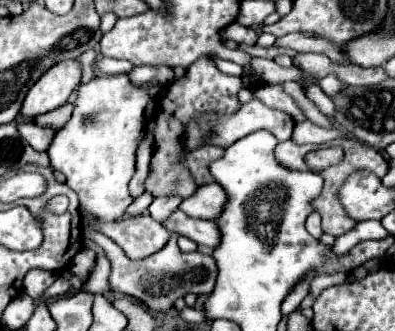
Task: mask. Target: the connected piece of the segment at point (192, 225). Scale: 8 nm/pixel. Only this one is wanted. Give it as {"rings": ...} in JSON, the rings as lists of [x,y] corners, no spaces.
{"rings":[[[174,211],[168,221],[164,221],[164,227],[168,231],[176,231],[198,245],[208,245],[208,247],[218,247],[218,223],[214,221],[204,221],[204,219],[192,219],[184,215],[182,211]]]}

